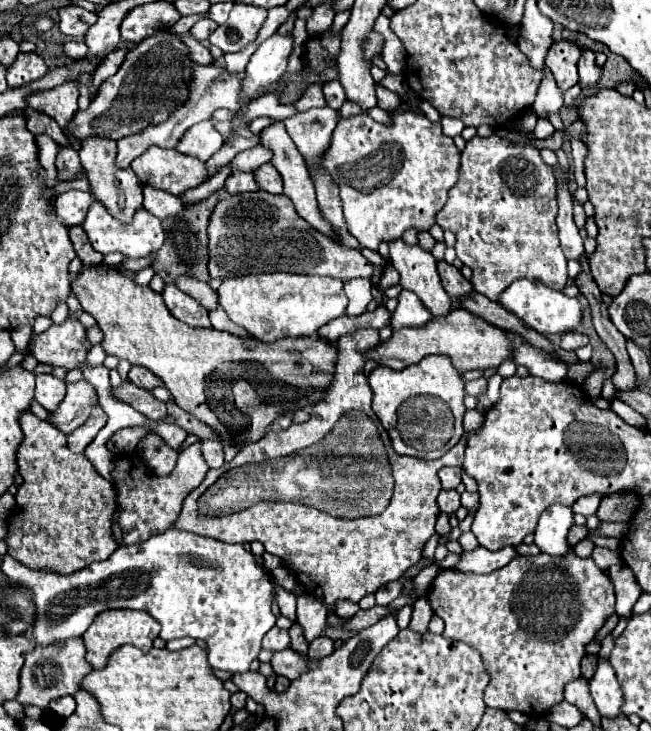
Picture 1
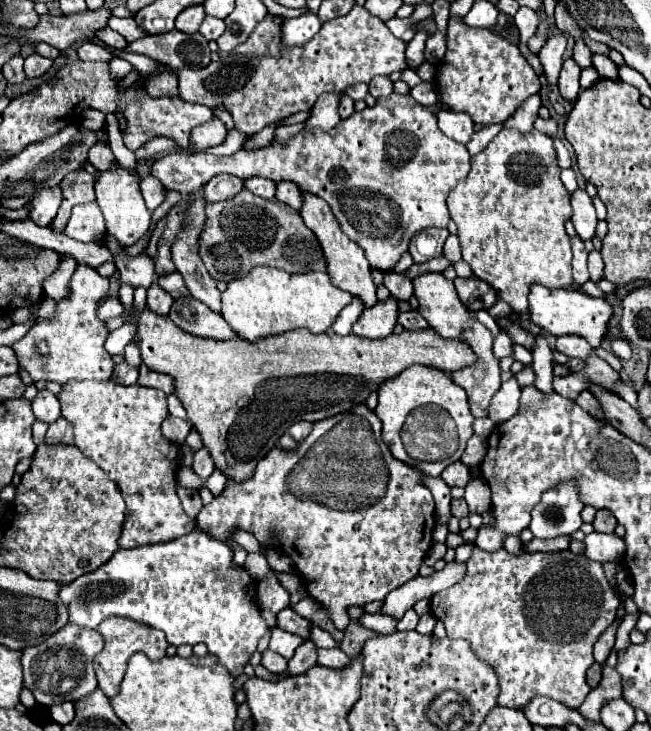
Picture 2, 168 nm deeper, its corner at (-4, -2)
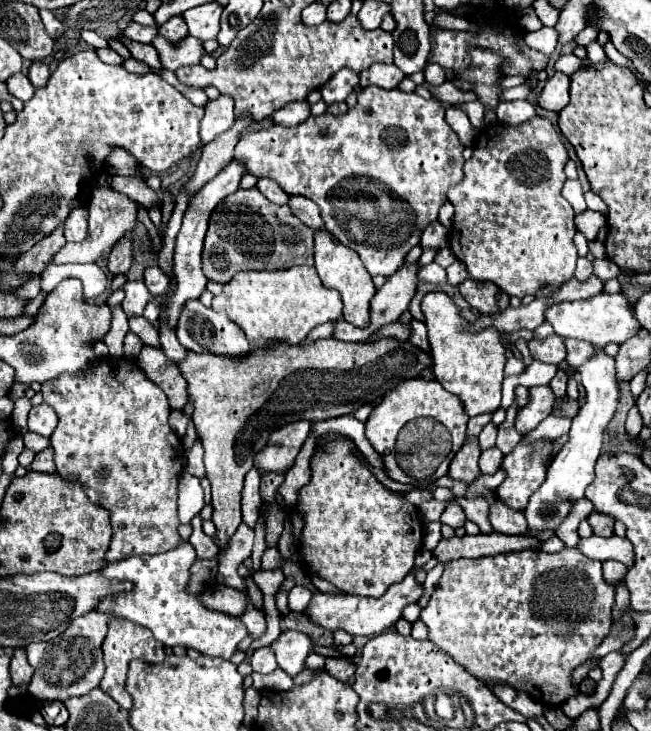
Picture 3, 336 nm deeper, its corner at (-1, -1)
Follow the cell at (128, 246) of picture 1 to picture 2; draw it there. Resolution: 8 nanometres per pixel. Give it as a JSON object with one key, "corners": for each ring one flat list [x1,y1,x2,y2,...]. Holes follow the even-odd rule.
{"corners":[[104,234,102,244,114,256,116,268,120,272,120,282,128,282,132,288,136,288,136,286,150,288,150,284,156,278,156,272,154,272,154,260,156,258,150,256,146,252,146,248,140,254,130,256,128,254,128,248,122,248,118,244,118,240,114,240,114,236,110,236,110,234]]}

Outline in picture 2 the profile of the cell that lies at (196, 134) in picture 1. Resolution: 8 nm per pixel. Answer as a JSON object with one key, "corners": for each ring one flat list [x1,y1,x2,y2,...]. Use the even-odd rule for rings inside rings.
{"corners":[[218,118,194,128,194,132,190,132,190,152,204,152,208,148,222,144,226,132,226,126]]}

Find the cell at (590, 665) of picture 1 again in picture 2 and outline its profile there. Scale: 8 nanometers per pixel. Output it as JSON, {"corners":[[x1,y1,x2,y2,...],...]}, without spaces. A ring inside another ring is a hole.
{"corners":[[594,662,588,672,586,672,586,682,590,688,596,688,600,684,600,676,602,676,602,666,598,662]]}

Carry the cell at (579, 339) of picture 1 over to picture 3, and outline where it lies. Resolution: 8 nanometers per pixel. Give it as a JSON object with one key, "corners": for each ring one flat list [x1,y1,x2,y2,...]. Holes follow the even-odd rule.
{"corners":[[551,335,547,339,533,339,527,343,527,347,535,361,553,363,553,365,559,365,561,361,565,361,565,347,559,335]]}

